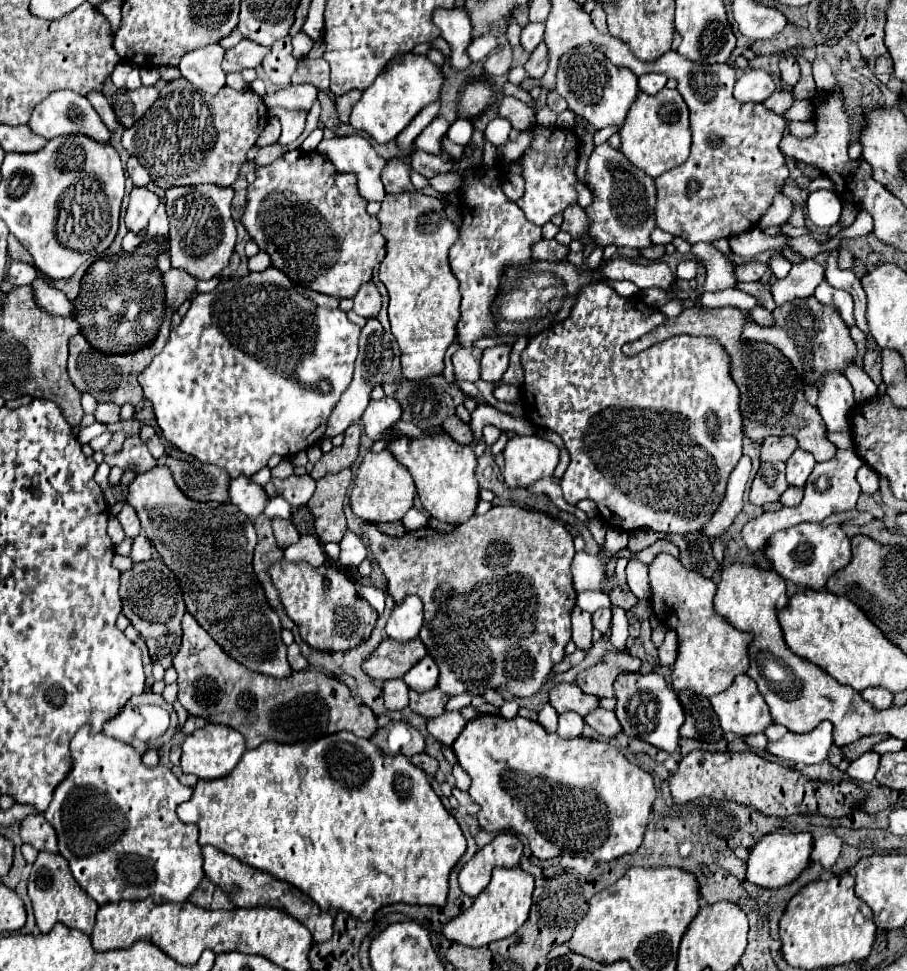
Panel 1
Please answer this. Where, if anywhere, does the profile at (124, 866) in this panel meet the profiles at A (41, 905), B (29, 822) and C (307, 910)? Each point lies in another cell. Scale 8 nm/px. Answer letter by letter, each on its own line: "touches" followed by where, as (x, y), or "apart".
A: touches (77, 882)
B: touches (54, 830)
C: touches (203, 861)

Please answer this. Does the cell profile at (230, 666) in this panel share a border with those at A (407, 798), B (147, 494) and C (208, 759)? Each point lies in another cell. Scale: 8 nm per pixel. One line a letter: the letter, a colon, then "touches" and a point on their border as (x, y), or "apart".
A: touches (311, 742)
B: touches (230, 655)
C: touches (232, 728)

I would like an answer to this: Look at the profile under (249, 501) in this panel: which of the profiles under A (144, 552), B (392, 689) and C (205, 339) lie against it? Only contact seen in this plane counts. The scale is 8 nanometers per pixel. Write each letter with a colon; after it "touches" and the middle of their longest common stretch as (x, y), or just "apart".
A: apart
B: apart
C: touches (242, 474)

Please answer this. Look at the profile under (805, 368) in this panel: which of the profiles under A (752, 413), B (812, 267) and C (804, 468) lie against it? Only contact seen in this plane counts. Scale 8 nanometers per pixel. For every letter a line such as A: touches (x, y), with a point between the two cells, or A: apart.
A: touches (776, 348)
B: touches (794, 300)
C: apart

